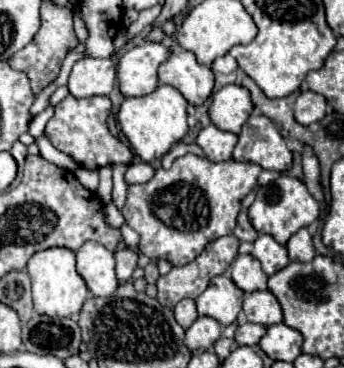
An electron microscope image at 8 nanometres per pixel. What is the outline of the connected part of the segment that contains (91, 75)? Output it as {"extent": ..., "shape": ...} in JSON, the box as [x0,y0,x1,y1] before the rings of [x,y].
{"extent":[68,57,116,99],"shape":[[[84,57],[74,63],[68,77],[68,89],[76,99],[110,95],[114,85],[116,85],[116,65],[112,59]]]}

